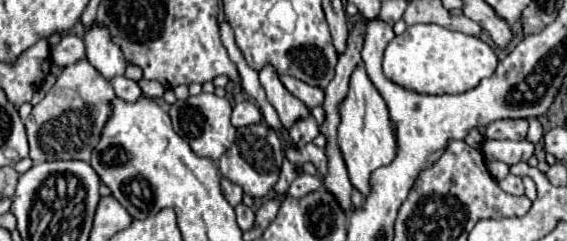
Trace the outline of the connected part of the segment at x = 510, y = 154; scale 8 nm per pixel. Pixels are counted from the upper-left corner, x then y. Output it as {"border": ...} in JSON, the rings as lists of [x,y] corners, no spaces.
{"border":[[[486,139],[482,143],[482,153],[486,159],[498,159],[506,165],[514,165],[518,161],[528,161],[534,155],[534,143],[522,141],[492,141]]]}

